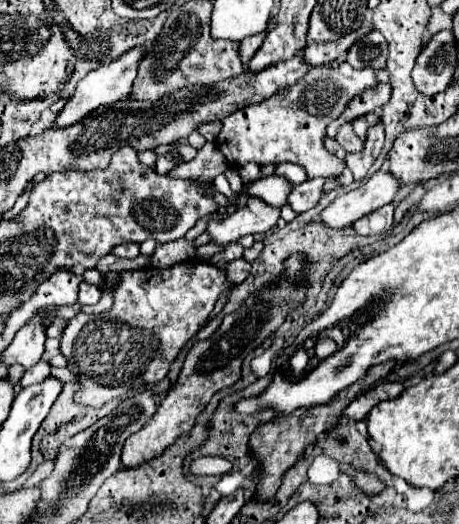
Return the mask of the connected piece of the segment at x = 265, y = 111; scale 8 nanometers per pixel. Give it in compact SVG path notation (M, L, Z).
M346 61L336 69L326 65L326 79L320 79L320 91L316 91L316 99L310 99L312 107L282 107L284 99L270 99L258 103L256 107L238 109L222 121L216 145L234 167L242 167L250 161L258 165L290 161L302 165L310 179L336 177L342 173L344 161L324 149L326 125L344 111L350 99L376 83L374 69L354 69Z

